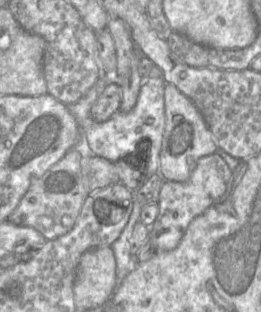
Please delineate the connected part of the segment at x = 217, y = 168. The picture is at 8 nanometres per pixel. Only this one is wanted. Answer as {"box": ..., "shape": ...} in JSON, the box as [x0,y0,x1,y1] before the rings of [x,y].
{"box":[150,153,232,252],"shape":[[[217,153],[201,157],[190,178],[185,182],[164,181],[159,194],[159,213],[150,227],[150,239],[156,245],[157,252],[173,251],[180,244],[189,224],[197,216],[204,213],[212,204],[226,192],[228,183],[232,177],[232,171],[220,155]]]}

